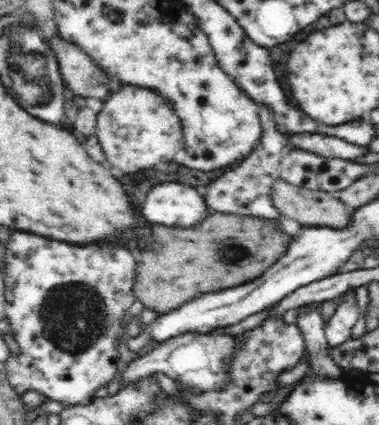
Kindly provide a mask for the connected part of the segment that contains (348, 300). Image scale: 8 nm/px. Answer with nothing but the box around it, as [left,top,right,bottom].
[325,291,360,346]

